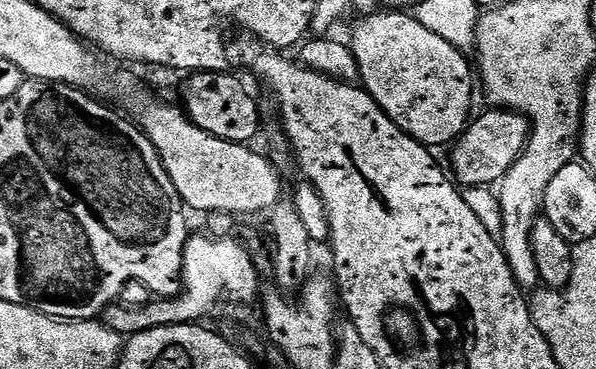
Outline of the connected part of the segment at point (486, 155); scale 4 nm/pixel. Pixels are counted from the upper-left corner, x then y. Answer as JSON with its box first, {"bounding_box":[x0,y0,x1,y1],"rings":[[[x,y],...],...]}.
{"bounding_box":[449,110,531,188],"rings":[[[490,110],[484,115],[476,114],[450,148],[452,151],[449,171],[460,188],[491,187],[498,184],[527,148],[531,136],[531,122],[519,111]]]}

